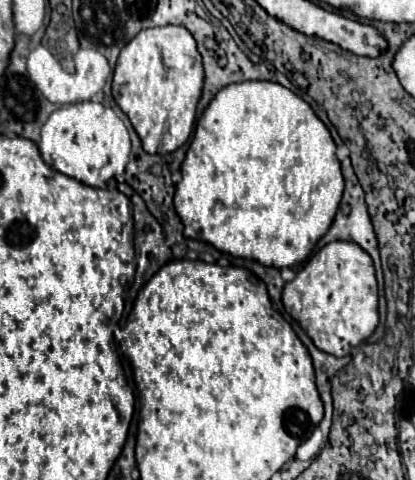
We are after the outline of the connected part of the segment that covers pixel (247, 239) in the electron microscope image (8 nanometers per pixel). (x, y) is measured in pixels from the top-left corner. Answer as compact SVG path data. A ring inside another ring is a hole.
M247 80L241 84L229 84L229 88L223 88L207 106L207 110L203 112L201 120L195 126L195 136L189 144L185 162L181 164L181 182L177 184L177 192L175 192L175 210L179 214L179 218L183 220L185 226L185 236L187 238L197 238L197 240L205 240L209 244L213 244L217 250L227 252L231 256L239 256L239 258L249 258L249 260L257 260L263 266L275 266L275 268L285 268L285 266L297 266L301 264L315 248L315 244L319 242L319 238L329 230L335 212L339 208L341 196L343 196L343 176L341 176L341 164L335 156L335 142L327 130L327 126L317 118L317 114L313 112L313 108L299 98L297 94L293 94L289 88L277 84L277 82L257 82L257 80Z

